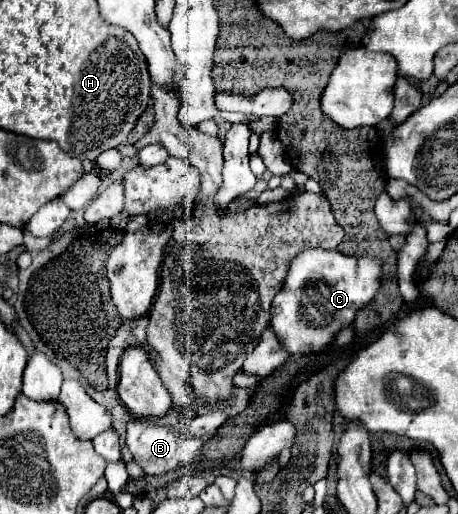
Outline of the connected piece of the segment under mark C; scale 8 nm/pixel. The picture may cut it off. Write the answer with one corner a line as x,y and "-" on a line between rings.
302,250
288,270
284,288
274,296
270,326
290,356
306,356
326,350
334,336
350,326
356,314
368,306
382,286
382,260
374,256
344,256
336,250

